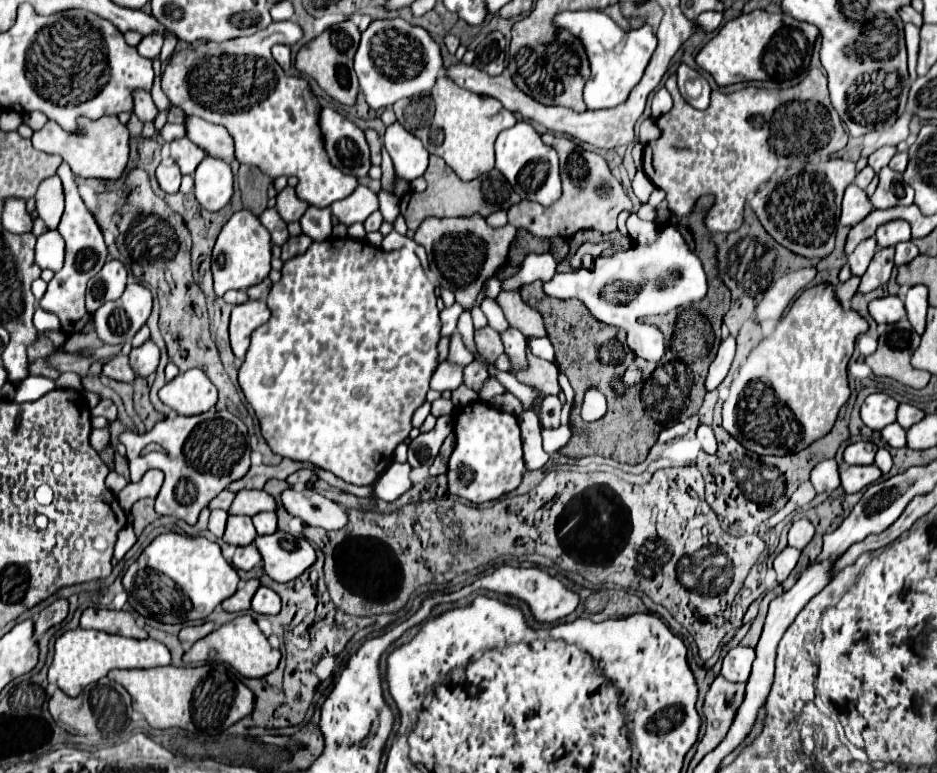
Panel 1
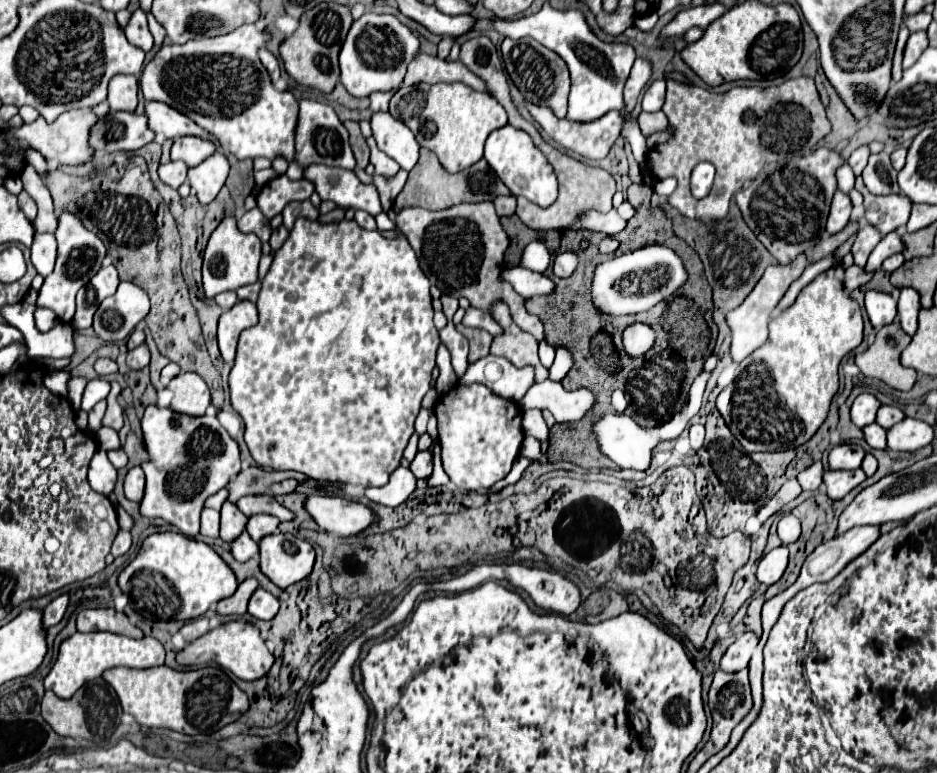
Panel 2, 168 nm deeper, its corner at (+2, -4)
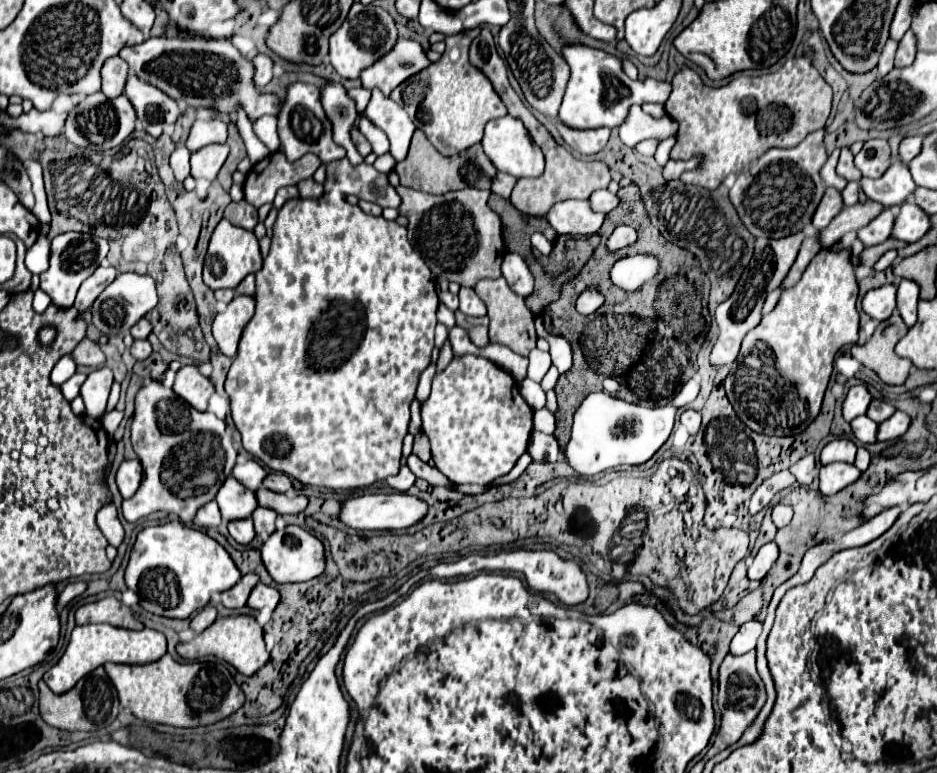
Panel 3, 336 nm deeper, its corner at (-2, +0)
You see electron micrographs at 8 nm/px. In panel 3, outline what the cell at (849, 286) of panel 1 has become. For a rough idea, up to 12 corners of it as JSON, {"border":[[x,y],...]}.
{"border":[[888,238],[882,244],[866,248],[860,254],[860,264],[874,268],[878,258],[892,250],[902,248],[904,242]]}

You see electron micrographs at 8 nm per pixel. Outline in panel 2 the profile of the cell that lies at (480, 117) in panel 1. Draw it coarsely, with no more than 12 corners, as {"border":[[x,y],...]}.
{"border":[[462,82],[414,84],[390,102],[448,172],[478,162],[508,124]]}

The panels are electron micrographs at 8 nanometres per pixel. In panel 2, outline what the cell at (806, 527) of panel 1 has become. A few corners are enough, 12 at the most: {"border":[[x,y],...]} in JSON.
{"border":[[786,512],[778,522],[782,544],[798,540],[800,520]]}

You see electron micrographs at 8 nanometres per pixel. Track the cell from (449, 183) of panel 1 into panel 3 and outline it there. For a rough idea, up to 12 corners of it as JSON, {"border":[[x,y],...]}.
{"border":[[414,132],[396,166],[402,186],[428,194],[490,188],[480,144],[446,158]]}

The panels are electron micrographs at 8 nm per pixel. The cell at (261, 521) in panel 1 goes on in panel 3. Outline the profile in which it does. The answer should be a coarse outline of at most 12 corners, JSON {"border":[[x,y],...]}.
{"border":[[256,508],[252,514],[256,534],[266,538],[276,528],[276,512]]}

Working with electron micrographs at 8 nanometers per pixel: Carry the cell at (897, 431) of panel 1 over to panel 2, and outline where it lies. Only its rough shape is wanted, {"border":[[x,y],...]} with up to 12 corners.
{"border":[[878,424],[862,428],[870,448],[886,448],[886,430]]}

